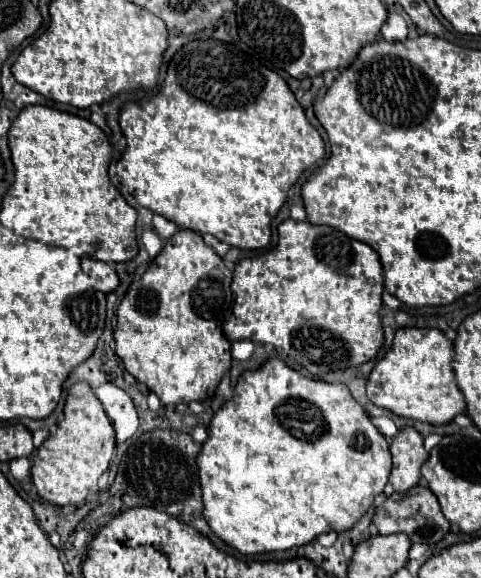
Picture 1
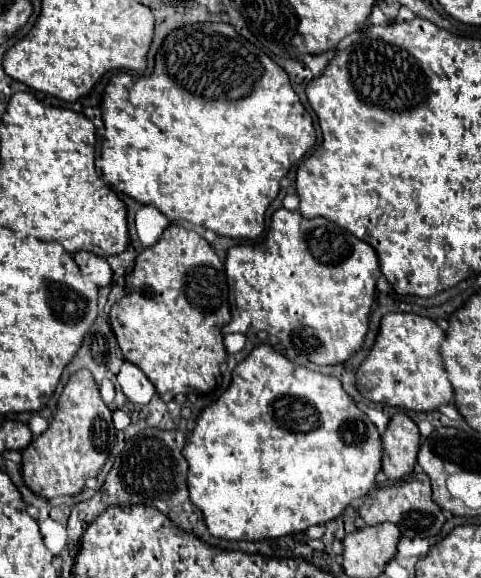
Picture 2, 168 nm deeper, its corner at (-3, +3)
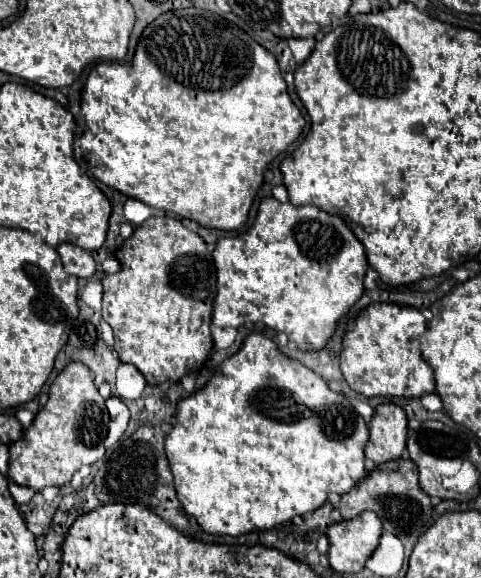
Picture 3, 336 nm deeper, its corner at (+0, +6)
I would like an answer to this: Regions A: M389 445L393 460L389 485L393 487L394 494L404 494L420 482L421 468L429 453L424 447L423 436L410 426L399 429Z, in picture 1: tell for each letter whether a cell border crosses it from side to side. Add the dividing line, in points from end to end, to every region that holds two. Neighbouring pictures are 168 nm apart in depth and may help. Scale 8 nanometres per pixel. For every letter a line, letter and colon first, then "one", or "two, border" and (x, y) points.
A: one

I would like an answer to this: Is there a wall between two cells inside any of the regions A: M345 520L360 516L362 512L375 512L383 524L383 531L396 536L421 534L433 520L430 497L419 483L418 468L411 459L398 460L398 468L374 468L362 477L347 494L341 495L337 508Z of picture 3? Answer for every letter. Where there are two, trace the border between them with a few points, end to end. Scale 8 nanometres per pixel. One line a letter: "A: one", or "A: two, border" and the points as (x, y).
A: one

